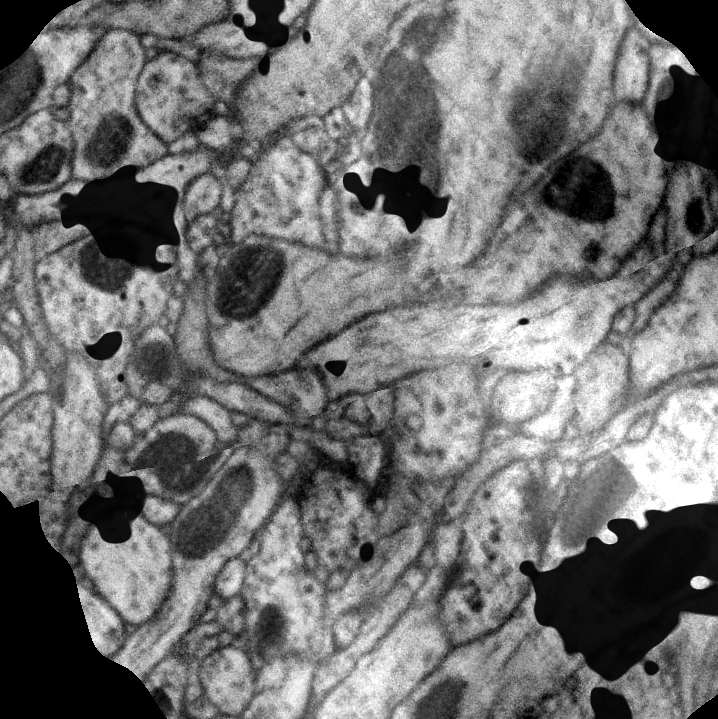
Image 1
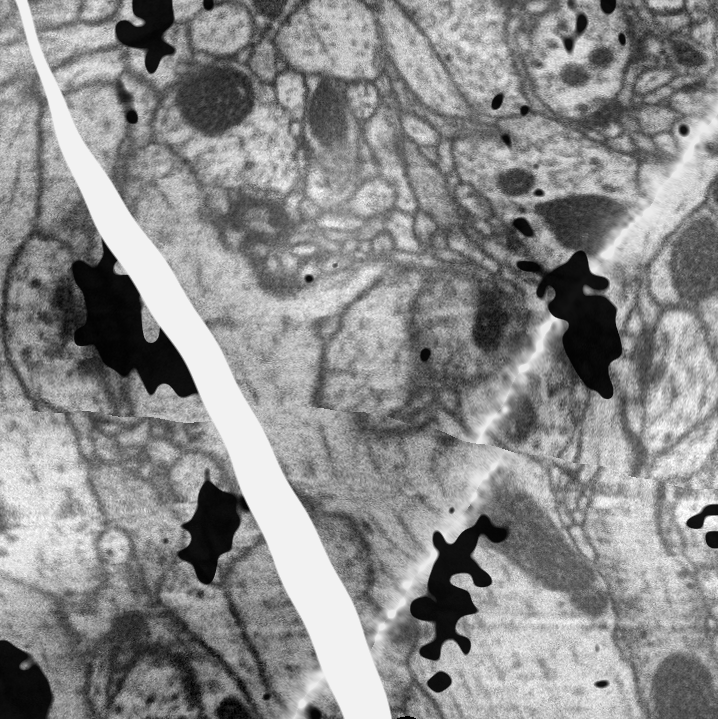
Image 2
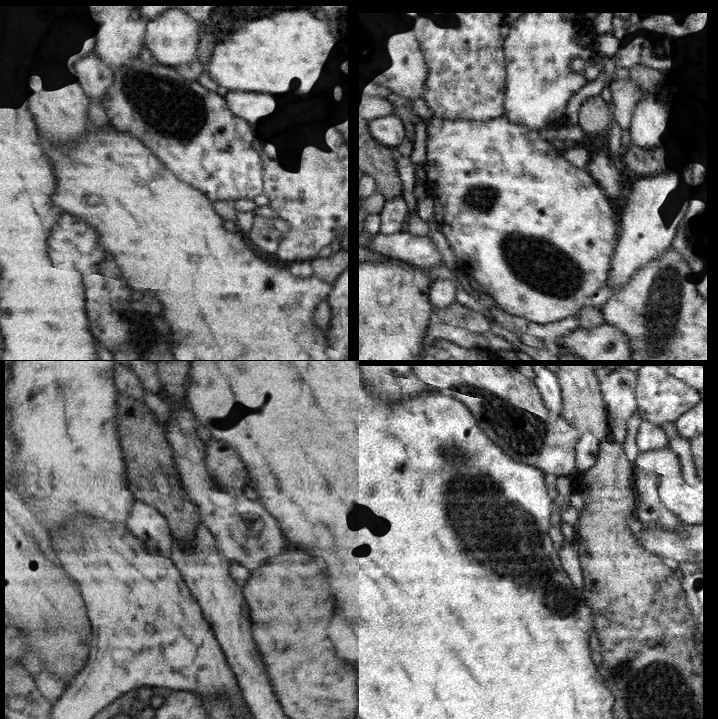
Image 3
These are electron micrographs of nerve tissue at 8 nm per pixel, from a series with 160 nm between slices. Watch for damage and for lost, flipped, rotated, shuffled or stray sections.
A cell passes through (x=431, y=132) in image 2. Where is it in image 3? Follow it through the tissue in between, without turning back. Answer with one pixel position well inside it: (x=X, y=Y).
(x=390, y=131)

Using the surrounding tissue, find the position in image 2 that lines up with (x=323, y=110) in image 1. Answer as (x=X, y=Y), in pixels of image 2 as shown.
(x=590, y=508)

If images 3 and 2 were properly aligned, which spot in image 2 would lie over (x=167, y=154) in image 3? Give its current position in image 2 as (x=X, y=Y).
(x=197, y=147)

